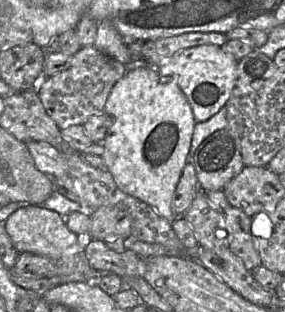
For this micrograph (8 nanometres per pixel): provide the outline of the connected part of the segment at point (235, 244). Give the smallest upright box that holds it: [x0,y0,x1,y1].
[205,191,262,271]

